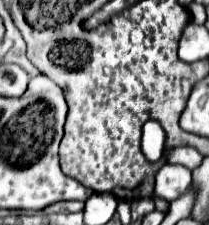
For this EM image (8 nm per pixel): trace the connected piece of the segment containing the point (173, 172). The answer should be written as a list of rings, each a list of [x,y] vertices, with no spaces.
[[[162,165],[160,171],[156,173],[154,195],[158,199],[164,199],[164,201],[172,203],[182,193],[188,191],[190,181],[192,181],[190,175],[192,175],[192,171],[190,169],[182,169],[182,165]]]

